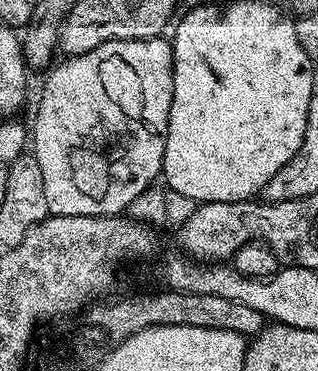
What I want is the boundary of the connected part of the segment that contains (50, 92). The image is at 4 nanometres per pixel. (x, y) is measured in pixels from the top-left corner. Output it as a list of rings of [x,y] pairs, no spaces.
[[[165,37],[116,39],[61,62],[65,63],[59,65],[57,63],[48,72],[50,73],[49,80],[46,81],[45,88],[41,91],[41,100],[37,103],[37,116],[33,119],[33,127],[31,123],[31,153],[39,161],[39,169],[43,173],[43,190],[47,193],[49,215],[120,215],[128,212],[131,201],[135,201],[139,193],[154,186],[156,179],[153,178],[157,174],[160,176],[165,166],[165,138],[169,128],[169,110],[173,100],[173,48],[170,40]]]

